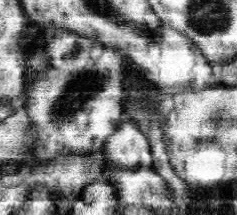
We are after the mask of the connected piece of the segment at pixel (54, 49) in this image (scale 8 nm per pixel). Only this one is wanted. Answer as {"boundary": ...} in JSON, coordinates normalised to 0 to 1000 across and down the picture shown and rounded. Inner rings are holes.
{"boundary":[[[266,130],[253,172],[211,167],[190,228],[207,228],[215,316],[190,340],[127,321],[105,507],[152,591],[160,702],[143,707],[148,735],[93,753],[122,763],[152,744],[181,753],[190,735],[430,702],[451,647],[523,563],[527,265],[418,186]]]}

